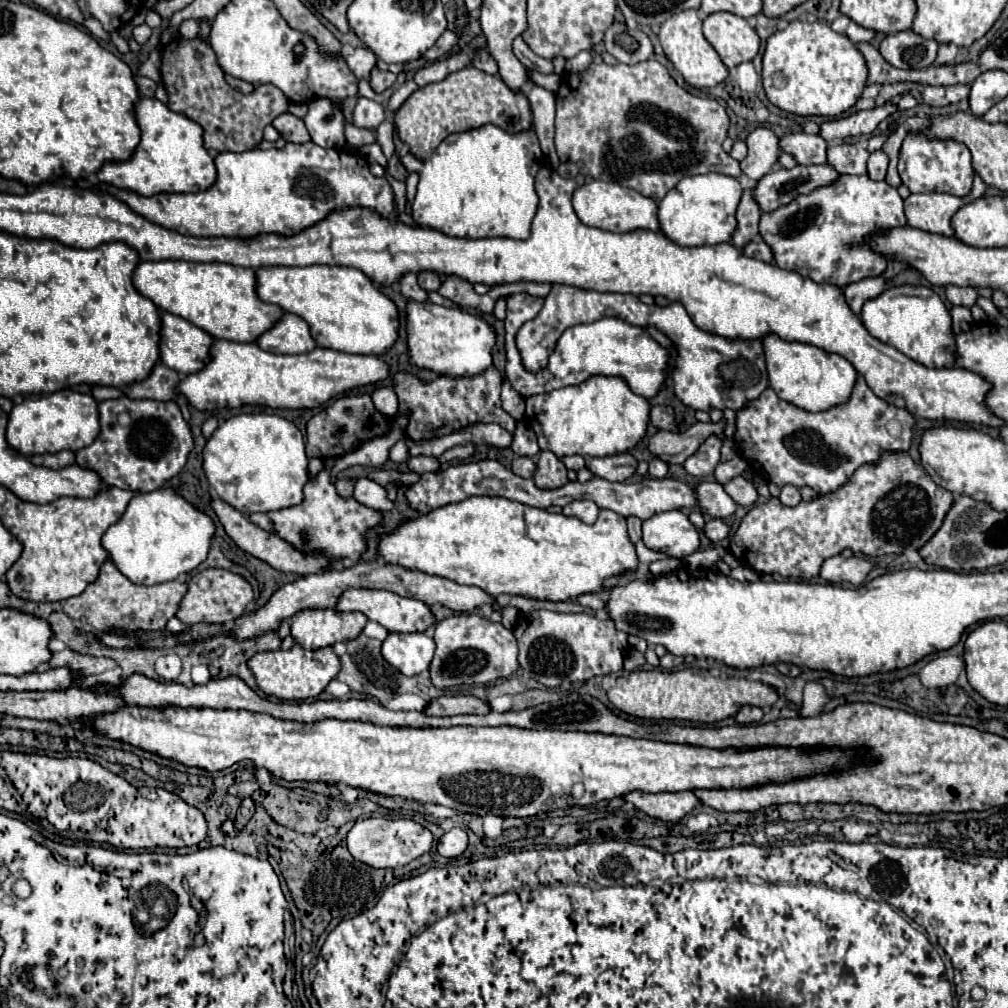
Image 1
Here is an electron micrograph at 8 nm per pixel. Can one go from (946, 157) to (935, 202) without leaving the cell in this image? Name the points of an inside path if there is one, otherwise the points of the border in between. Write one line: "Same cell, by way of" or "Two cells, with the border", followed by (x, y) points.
Two cells, with the border (910, 194), (935, 192), (948, 193), (962, 198), (967, 197), (967, 195), (971, 192), (971, 189), (973, 188), (974, 176), (976, 174)

